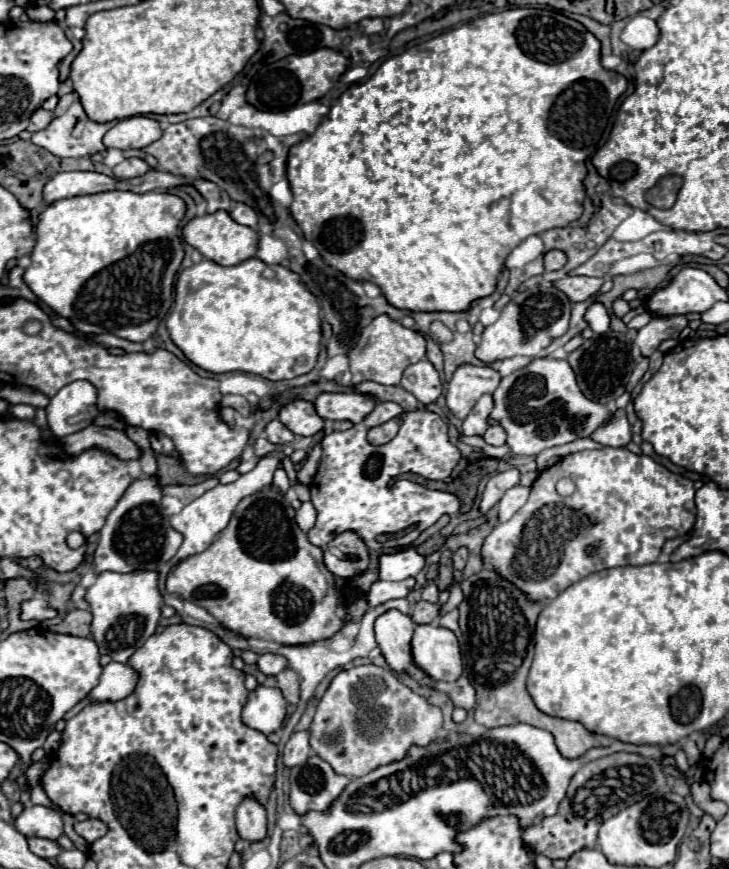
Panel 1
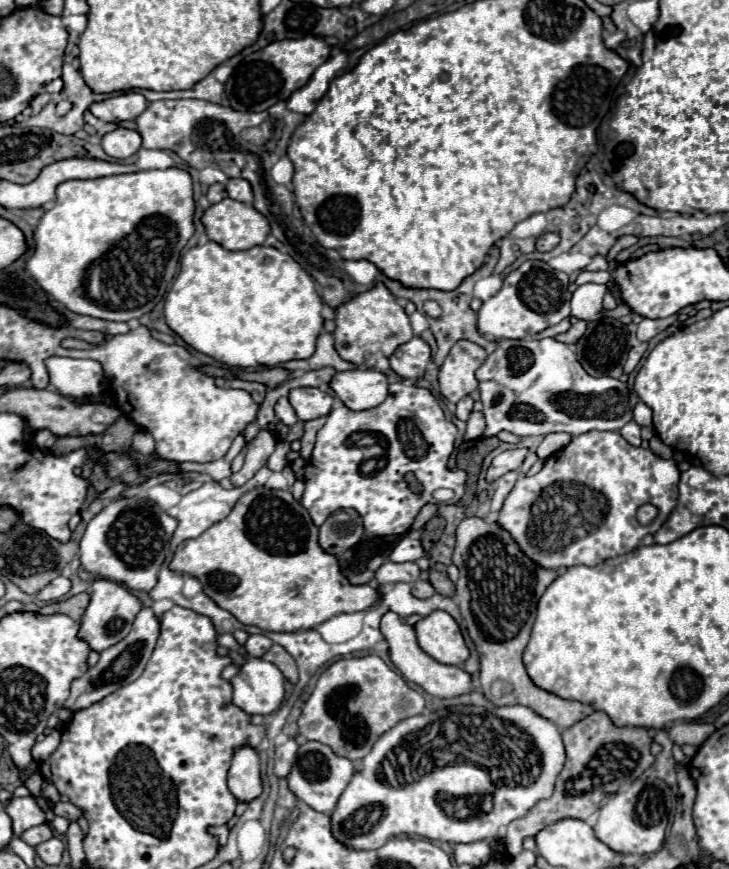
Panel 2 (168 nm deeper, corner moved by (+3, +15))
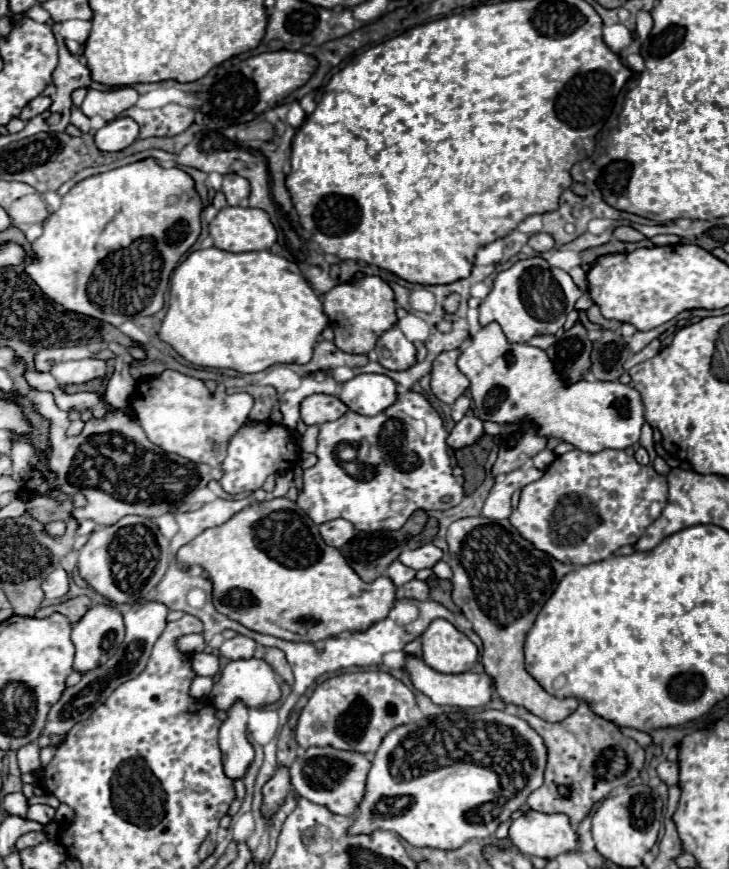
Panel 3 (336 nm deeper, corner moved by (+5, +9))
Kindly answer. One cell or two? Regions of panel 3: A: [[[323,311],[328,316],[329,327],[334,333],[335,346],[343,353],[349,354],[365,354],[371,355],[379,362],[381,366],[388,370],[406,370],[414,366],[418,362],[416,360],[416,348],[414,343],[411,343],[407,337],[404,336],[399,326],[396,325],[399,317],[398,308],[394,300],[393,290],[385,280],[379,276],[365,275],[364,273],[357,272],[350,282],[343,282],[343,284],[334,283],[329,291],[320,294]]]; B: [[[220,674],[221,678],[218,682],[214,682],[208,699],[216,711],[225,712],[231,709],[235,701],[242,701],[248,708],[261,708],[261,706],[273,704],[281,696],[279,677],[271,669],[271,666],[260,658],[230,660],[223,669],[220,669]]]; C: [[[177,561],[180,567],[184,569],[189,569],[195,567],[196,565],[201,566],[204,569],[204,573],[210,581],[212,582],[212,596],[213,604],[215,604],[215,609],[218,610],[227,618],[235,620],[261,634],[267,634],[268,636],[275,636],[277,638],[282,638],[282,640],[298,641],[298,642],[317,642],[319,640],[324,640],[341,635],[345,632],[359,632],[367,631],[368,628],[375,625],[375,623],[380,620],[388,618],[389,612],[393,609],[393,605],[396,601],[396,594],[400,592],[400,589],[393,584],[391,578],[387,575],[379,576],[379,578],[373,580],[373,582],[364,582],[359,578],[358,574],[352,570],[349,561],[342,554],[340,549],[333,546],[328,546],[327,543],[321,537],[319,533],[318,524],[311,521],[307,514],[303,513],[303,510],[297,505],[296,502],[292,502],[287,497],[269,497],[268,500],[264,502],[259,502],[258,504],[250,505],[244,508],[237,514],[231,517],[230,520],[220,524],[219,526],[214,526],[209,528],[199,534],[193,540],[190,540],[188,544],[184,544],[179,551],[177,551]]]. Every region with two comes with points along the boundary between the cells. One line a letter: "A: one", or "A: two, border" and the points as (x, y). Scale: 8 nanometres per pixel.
A: two, border (396, 325), (391, 326), (376, 340), (372, 354)
B: one
C: one

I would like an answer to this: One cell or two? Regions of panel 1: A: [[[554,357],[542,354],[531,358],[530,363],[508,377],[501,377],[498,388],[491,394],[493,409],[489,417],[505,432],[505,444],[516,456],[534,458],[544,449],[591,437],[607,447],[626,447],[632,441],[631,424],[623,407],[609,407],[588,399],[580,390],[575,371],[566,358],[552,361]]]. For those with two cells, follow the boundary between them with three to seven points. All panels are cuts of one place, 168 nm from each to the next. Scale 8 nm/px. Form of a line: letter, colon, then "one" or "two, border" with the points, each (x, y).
A: two, border (615, 409), (613, 416), (590, 436)

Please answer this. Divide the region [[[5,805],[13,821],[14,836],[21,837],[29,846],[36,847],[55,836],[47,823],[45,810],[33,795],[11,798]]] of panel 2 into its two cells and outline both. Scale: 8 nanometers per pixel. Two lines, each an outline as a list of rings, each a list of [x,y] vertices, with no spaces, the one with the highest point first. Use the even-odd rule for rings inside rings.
[[[33,795],[11,798],[5,805],[5,811],[13,821],[14,836],[20,837],[25,830],[48,822],[45,810],[37,804]]]
[[[46,823],[40,824],[40,826],[33,826],[33,828],[25,830],[20,837],[21,840],[24,840],[24,842],[29,844],[29,846],[36,847],[54,836],[55,835],[53,834],[51,827]]]

